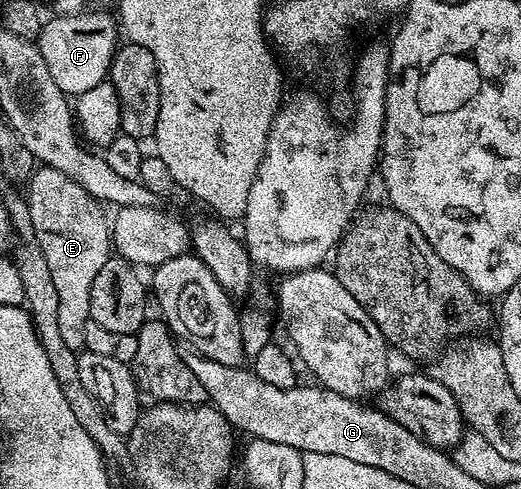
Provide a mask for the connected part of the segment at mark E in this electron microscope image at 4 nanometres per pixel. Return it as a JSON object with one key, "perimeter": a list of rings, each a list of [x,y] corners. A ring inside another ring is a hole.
{"perimeter":[[[40,166],[29,180],[31,192],[26,192],[32,211],[40,249],[48,262],[58,298],[58,324],[65,345],[79,349],[85,341],[85,325],[91,319],[89,313],[89,289],[93,289],[93,277],[97,277],[101,265],[112,258],[113,246],[108,216],[103,216],[104,204],[94,199],[73,177],[52,167]]]}

